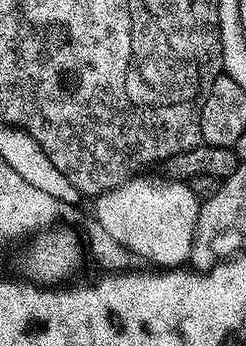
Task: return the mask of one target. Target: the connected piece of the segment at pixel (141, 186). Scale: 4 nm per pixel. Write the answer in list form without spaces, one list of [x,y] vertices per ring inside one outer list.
[[[137,175],[116,189],[101,193],[94,201],[94,220],[102,223],[103,229],[141,262],[149,261],[152,267],[180,267],[188,261],[202,203],[187,183],[175,179],[163,180],[151,181],[148,175]]]

